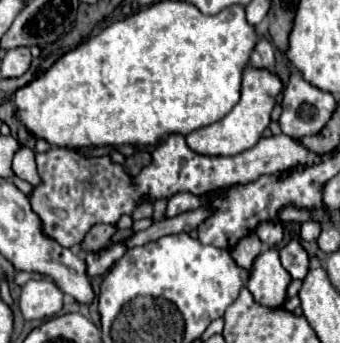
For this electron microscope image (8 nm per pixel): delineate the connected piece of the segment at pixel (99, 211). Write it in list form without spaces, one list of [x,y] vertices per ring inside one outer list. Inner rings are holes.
[[[169,135],[151,153],[151,163],[141,169],[137,177],[125,173],[119,163],[111,163],[109,157],[81,157],[77,151],[67,147],[51,147],[45,153],[37,153],[37,171],[43,179],[31,195],[33,211],[41,217],[45,235],[59,241],[63,247],[75,247],[81,243],[93,223],[115,225],[121,215],[131,215],[133,209],[143,201],[157,201],[159,197],[173,197],[181,191],[203,195],[209,189],[227,187],[235,183],[251,183],[261,175],[279,173],[287,167],[317,165],[321,157],[307,151],[301,143],[287,135],[261,137],[255,147],[241,151],[233,157],[209,157],[191,151],[183,135]]]

